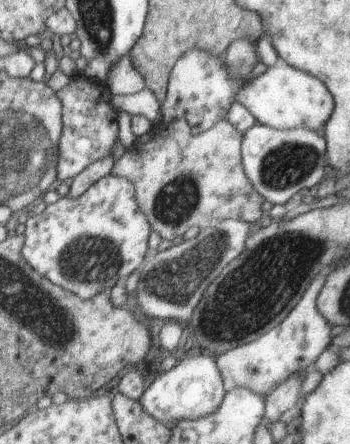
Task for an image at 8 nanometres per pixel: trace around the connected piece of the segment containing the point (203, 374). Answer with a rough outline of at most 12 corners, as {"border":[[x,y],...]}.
{"border":[[187,354],[137,402],[164,424],[209,418],[225,393],[215,358]]}

